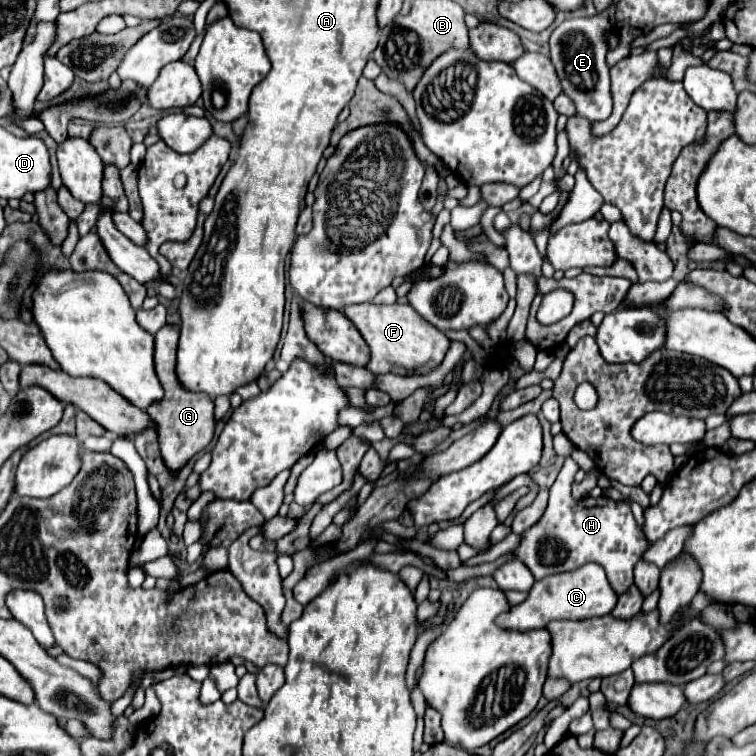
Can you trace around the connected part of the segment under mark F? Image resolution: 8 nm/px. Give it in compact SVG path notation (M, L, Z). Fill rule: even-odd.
M362 303L362 305L350 305L344 309L346 317L354 321L354 325L362 331L362 337L366 337L366 343L370 345L372 359L368 369L374 373L402 373L402 371L414 371L414 375L426 375L438 365L442 365L448 349L450 339L434 329L426 319L418 317L410 305L374 305L374 303Z

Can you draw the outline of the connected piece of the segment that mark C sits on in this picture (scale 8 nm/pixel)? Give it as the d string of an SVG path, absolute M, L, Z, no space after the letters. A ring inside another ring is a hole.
M584 565L582 569L570 571L570 573L558 573L544 577L534 583L528 597L512 605L506 613L502 613L496 623L502 629L508 631L530 631L530 629L542 629L546 623L554 619L588 619L588 617L602 617L608 615L618 601L618 595L610 589L610 583L606 581L604 569L600 565Z

